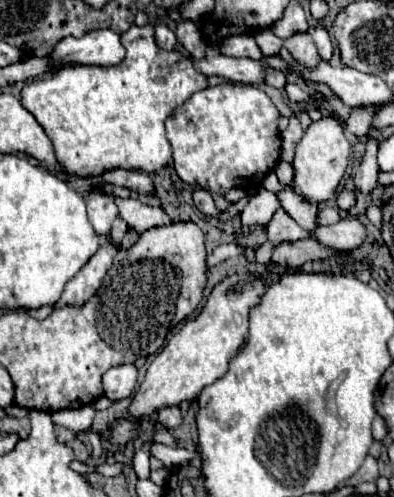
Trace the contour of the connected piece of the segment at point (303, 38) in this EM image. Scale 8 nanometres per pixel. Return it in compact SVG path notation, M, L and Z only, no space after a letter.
M293 34L291 38L287 38L283 42L283 46L305 68L315 68L317 66L319 54L317 54L317 48L315 48L315 44L313 44L309 34Z

